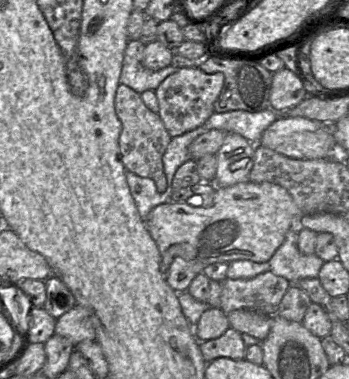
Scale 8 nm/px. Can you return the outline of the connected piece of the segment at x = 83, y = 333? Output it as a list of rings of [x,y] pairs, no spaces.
[[[76,305],[56,320],[55,334],[67,338],[74,345],[95,340],[92,314],[87,308]]]

